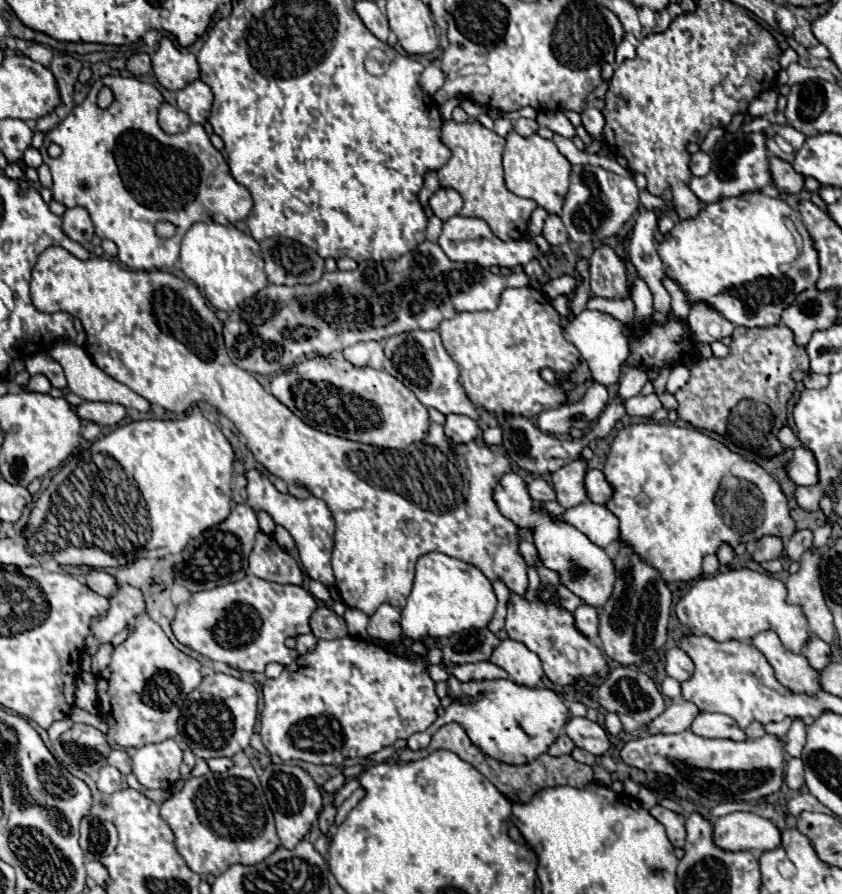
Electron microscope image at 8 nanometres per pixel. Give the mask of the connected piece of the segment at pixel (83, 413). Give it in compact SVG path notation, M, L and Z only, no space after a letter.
M82 401L76 407L76 415L84 421L92 421L100 427L116 427L124 421L126 409L116 403L90 403Z

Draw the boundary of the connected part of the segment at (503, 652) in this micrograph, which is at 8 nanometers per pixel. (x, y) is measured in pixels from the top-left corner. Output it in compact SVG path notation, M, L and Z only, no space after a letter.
M512 639L500 641L500 647L496 647L492 653L490 663L502 667L514 683L520 683L524 687L536 687L544 677L540 657Z

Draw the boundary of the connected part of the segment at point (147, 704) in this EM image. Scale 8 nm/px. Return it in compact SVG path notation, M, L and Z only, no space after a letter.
M146 613L134 617L134 633L130 633L128 639L114 649L110 665L96 677L96 693L100 701L100 713L108 723L108 739L120 747L142 747L176 737L180 707L186 695L202 683L200 667L202 665L196 659L176 649L160 625L154 623Z

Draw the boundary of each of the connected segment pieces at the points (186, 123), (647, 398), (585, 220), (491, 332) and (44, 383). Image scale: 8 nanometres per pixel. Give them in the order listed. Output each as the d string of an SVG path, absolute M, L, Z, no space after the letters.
M162 103L160 113L158 113L158 123L166 133L182 133L192 125L184 111L180 111L168 103Z
M654 393L652 395L636 395L624 403L624 409L630 417L648 417L648 415L656 413L658 409L662 409L662 403L658 401L658 397Z
M572 165L570 189L564 197L560 219L568 231L568 237L576 243L604 241L618 233L638 211L640 191L632 177L622 177L612 171L592 165Z
M522 287L522 289L506 289L494 311L460 313L454 319L446 319L444 323L440 323L438 333L442 337L444 349L460 369L460 383L466 389L466 395L472 399L476 407L484 407L490 413L506 411L506 413L520 413L528 419L536 419L538 413L554 409L564 403L564 393L544 383L544 379L540 377L540 369L552 367L556 369L556 373L566 375L576 367L580 359L576 347L564 339L558 321L560 315L540 289Z
M34 375L34 377L30 377L30 381L22 389L24 391L36 391L36 393L48 393L52 389L52 385L44 375Z

